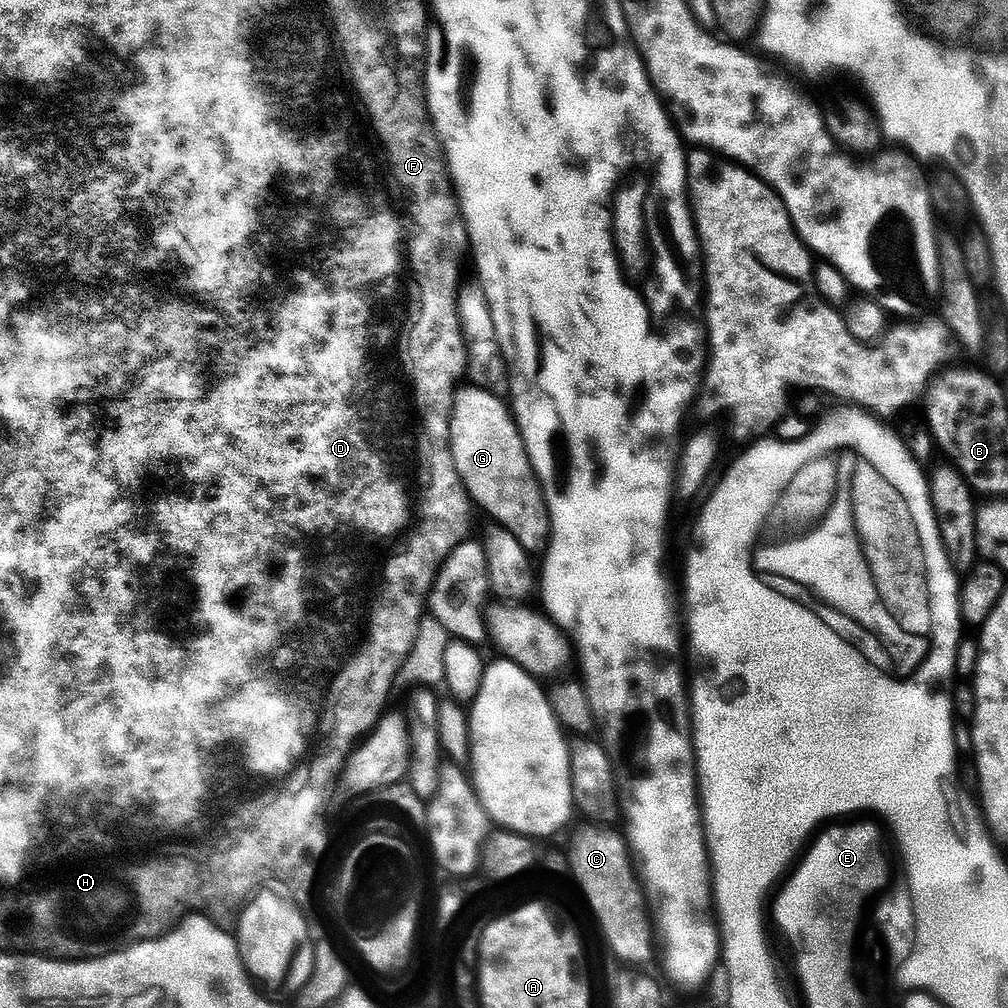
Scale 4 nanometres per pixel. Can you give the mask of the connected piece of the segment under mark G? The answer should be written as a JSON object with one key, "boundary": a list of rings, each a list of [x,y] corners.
{"boundary":[[[461,387],[456,394],[456,405],[452,407],[452,425],[448,435],[448,447],[454,458],[454,466],[460,475],[460,481],[468,492],[468,499],[477,509],[481,508],[486,515],[499,527],[510,530],[514,538],[518,538],[520,545],[530,554],[540,554],[547,549],[550,539],[550,525],[548,522],[548,505],[544,503],[544,494],[540,490],[540,483],[532,473],[524,443],[516,421],[512,419],[509,405],[498,400],[493,391],[487,387]]]}

